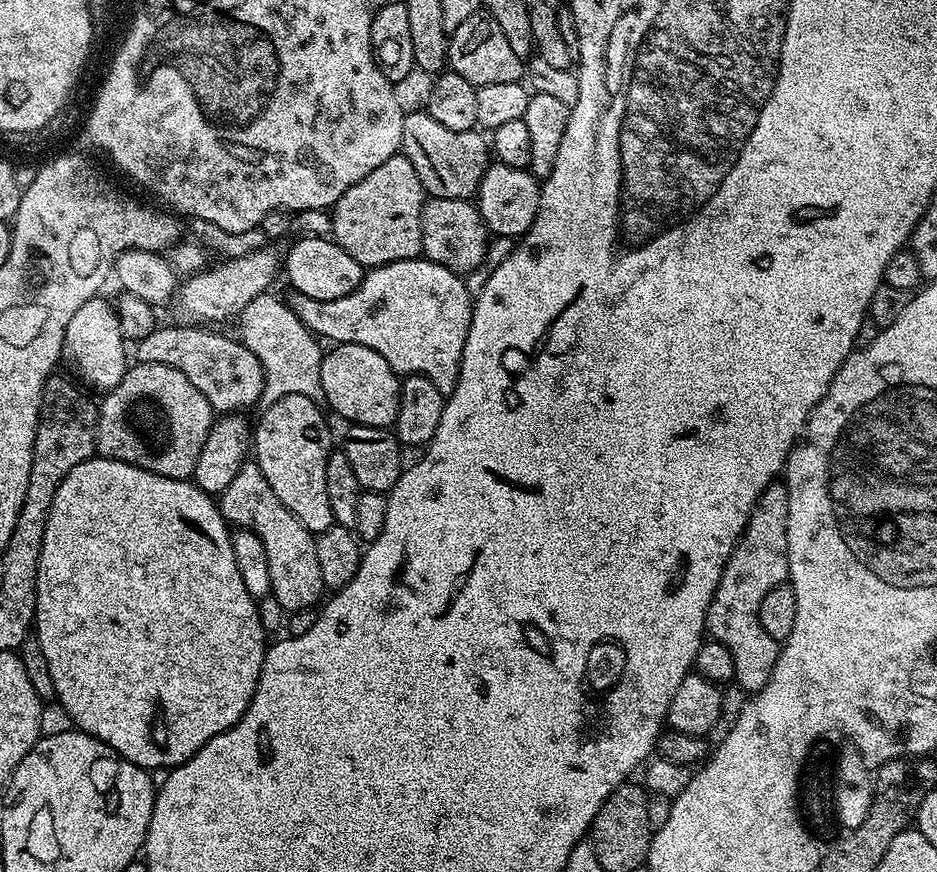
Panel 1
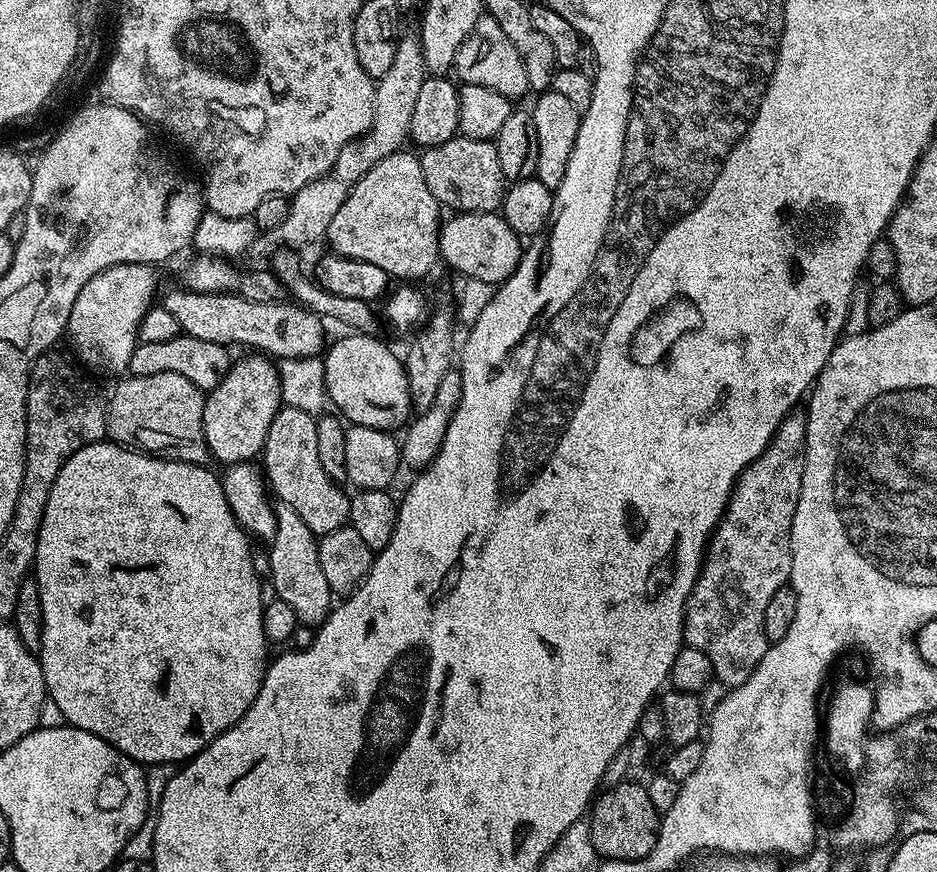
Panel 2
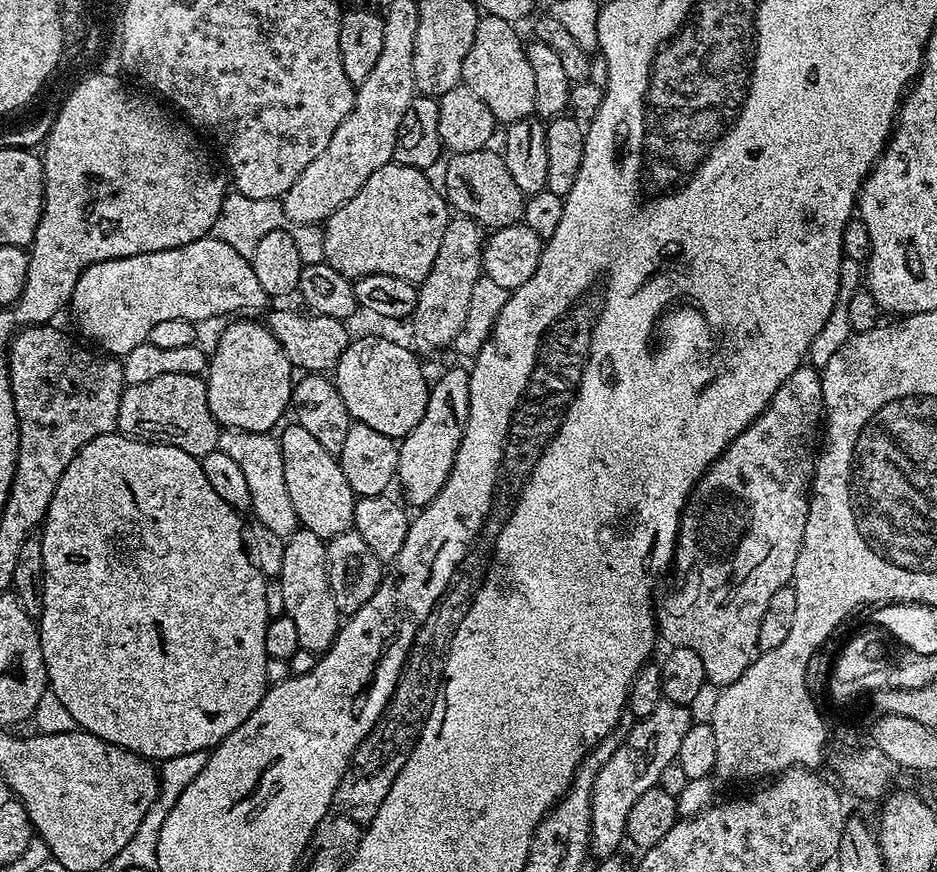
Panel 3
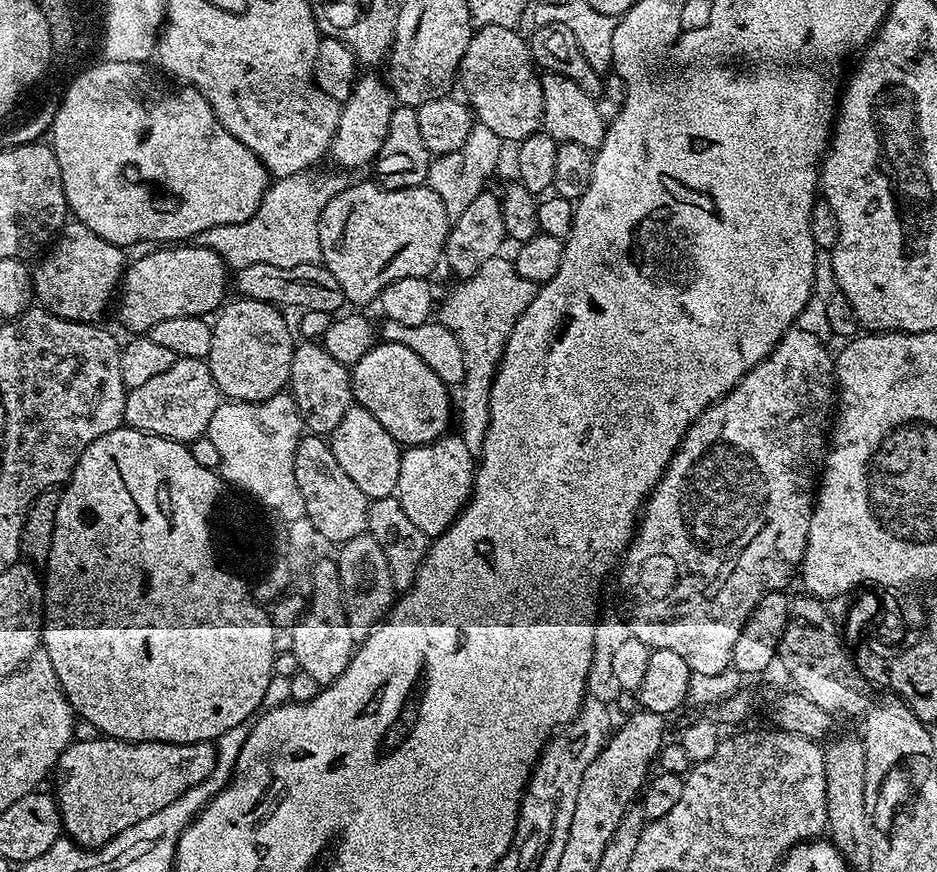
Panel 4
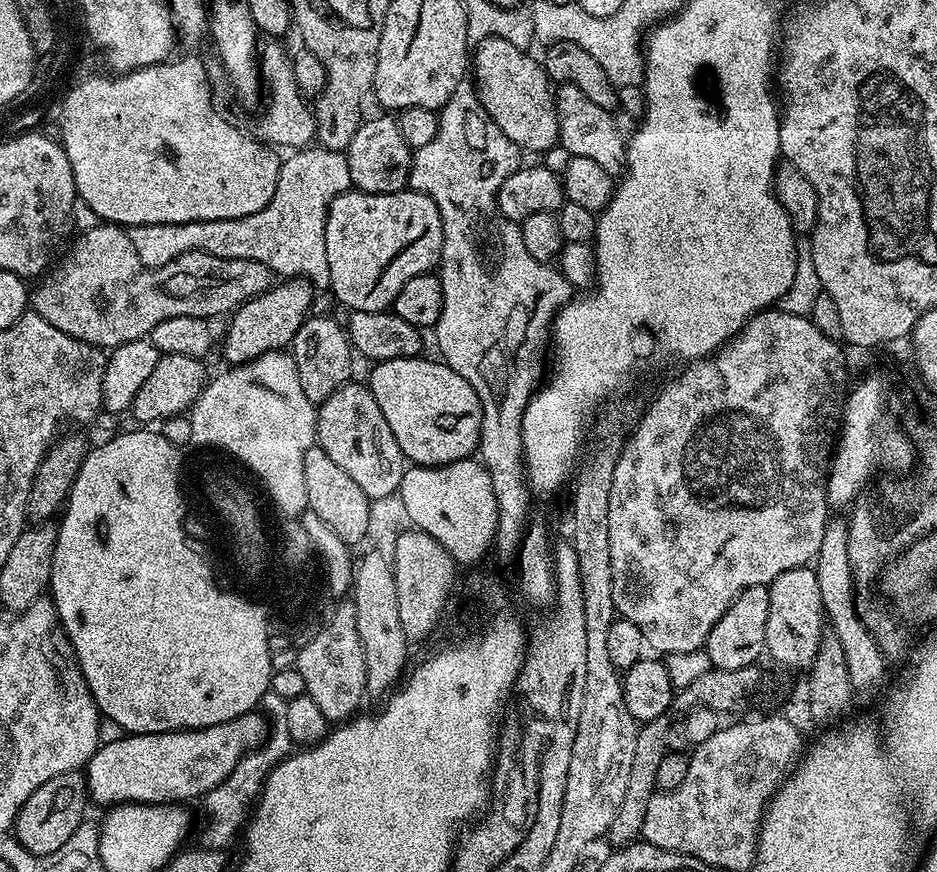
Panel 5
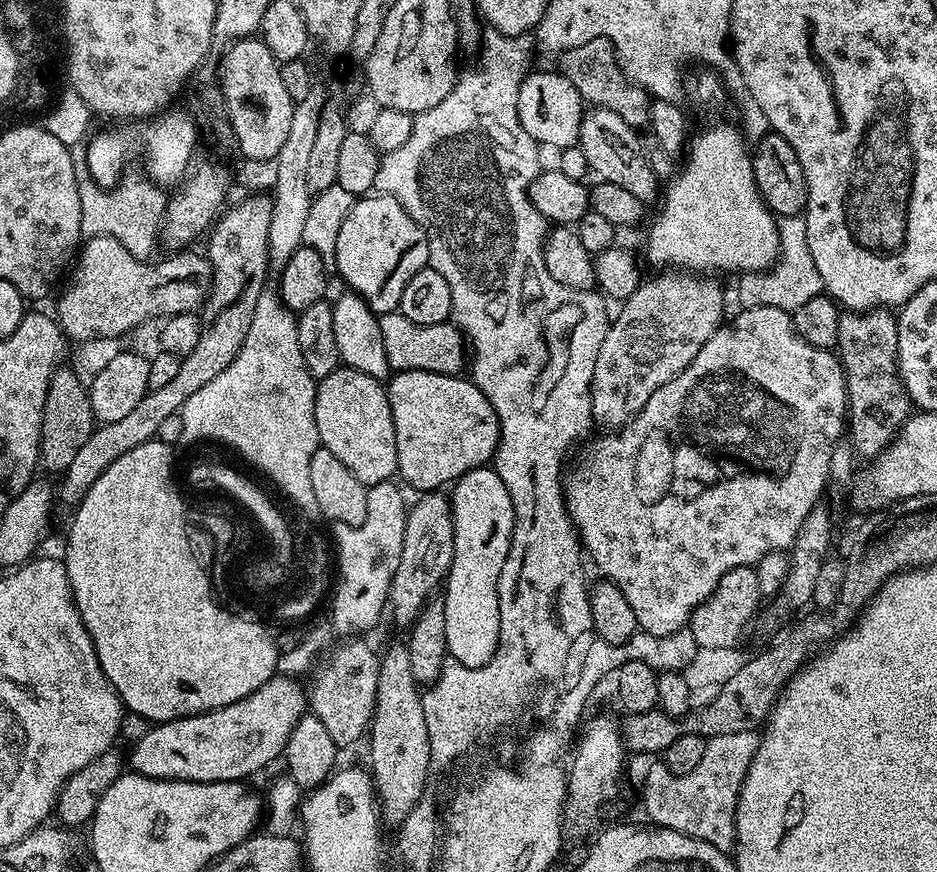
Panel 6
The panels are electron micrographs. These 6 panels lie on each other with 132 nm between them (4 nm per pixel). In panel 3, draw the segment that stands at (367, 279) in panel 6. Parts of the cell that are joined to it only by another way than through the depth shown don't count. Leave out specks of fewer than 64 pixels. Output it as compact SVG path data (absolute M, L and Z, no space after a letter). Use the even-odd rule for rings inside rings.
M395 162L382 166L382 170L374 170L374 174L370 174L370 178L366 178L362 190L358 190L358 194L354 194L354 198L350 198L338 210L334 210L334 214L328 217L323 225L324 258L326 263L349 278L359 278L370 274L394 274L394 278L402 278L403 280L413 282L424 280L426 274L430 274L430 266L434 266L434 258L438 255L438 246L442 246L442 234L446 234L446 226L450 219L450 205L442 195L441 189L437 185L435 188L424 176L427 175L421 169L411 168L405 164Z

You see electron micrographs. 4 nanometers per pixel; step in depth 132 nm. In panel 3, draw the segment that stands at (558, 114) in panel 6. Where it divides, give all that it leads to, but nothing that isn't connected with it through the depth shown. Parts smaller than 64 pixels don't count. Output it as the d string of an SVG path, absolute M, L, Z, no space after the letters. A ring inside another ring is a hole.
M481 15L474 30L474 46L470 46L466 62L462 62L460 75L462 83L490 106L490 114L504 126L531 116L536 110L534 70L530 70L525 41L520 41L519 34L512 28L515 27L502 18Z

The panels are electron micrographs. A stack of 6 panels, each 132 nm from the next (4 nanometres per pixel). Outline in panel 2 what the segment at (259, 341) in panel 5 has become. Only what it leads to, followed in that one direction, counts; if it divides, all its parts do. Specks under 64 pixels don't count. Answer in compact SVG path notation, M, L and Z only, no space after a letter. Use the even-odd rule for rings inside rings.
M248 354L245 360L237 359L229 368L228 376L207 393L204 402L209 457L216 459L220 466L255 461L263 453L266 434L270 434L270 424L281 407L277 365L264 354Z

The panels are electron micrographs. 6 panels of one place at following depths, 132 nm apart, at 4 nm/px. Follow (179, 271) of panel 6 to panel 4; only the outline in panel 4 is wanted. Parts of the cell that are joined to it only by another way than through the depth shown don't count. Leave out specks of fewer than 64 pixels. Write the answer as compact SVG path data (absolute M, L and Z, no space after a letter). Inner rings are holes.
M72 220L65 223L51 248L44 254L47 255L34 266L32 291L37 303L48 312L54 313L56 317L66 318L68 321L82 321L84 323L99 321L111 300L113 303L122 282L124 270L128 264L128 257L126 258L124 252L125 249L121 245L99 238L80 221ZM255 263L237 269L234 286L245 299L266 301L280 308L300 308L312 312L331 314L341 311L345 305L344 295L334 274L323 264L306 263L301 266L282 267L270 263Z

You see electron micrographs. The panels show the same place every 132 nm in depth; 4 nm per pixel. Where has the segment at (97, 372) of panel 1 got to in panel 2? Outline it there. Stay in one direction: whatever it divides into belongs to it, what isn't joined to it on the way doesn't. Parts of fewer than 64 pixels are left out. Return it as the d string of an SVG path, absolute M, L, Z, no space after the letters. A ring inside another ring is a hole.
M115 264L104 272L94 274L94 278L90 278L90 282L86 282L82 290L78 290L78 298L74 298L74 310L70 310L66 340L72 343L77 356L75 359L85 369L97 368L100 372L122 372L120 374L128 372L130 354L134 354L138 343L140 323L155 301L152 299L156 296L156 272L157 269L151 264Z

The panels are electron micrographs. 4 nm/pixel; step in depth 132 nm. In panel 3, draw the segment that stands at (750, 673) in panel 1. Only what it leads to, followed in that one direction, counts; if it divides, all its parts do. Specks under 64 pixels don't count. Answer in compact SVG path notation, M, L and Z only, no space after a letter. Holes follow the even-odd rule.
M801 366L782 382L778 388L778 394L766 406L766 410L753 424L746 426L730 442L728 449L715 460L704 476L696 484L684 505L684 513L680 519L680 529L676 539L676 559L674 561L674 573L676 572L676 585L664 596L664 601L659 601L656 608L656 626L659 635L672 648L689 648L702 658L702 666L706 666L708 675L707 683L715 684L718 689L723 690L730 682L738 682L742 674L750 667L758 655L758 630L762 622L762 614L766 614L766 606L770 606L770 598L778 594L778 590L789 587L792 584L794 566L798 562L798 554L802 546L802 538L806 530L806 518L808 517L808 501L812 490L812 475L816 472L816 457L818 455L818 437L822 432L822 421L824 415L824 395L822 394L822 382L820 372L811 366Z

